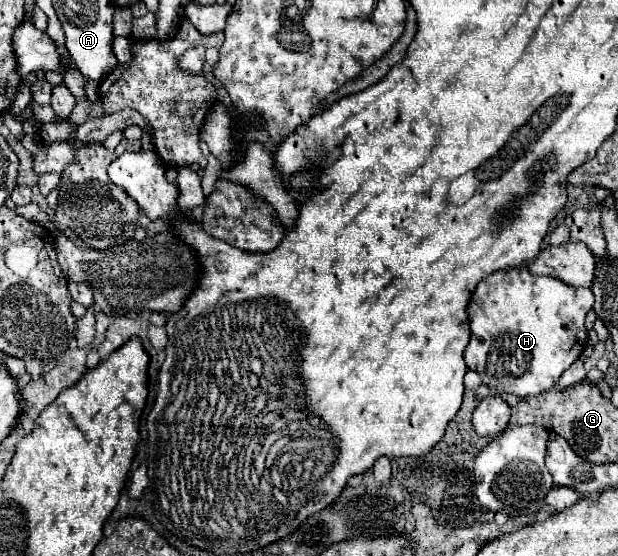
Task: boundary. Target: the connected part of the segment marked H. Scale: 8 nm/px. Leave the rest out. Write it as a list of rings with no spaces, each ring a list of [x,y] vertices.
[[[510,267],[494,271],[474,291],[470,301],[470,343],[464,351],[466,365],[478,371],[482,383],[490,389],[506,389],[520,397],[538,395],[558,385],[562,373],[582,355],[588,331],[584,327],[584,317],[592,309],[594,295],[590,289],[574,289],[554,277],[532,275],[526,267]]]

